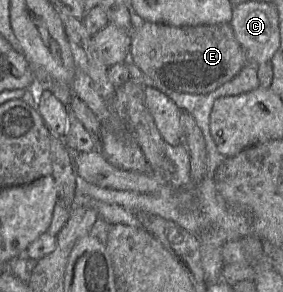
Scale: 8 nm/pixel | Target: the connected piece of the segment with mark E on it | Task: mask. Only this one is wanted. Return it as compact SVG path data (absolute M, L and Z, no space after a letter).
M144 21L131 32L129 61L157 86L189 94L209 93L233 79L248 65L229 23L174 27Z

